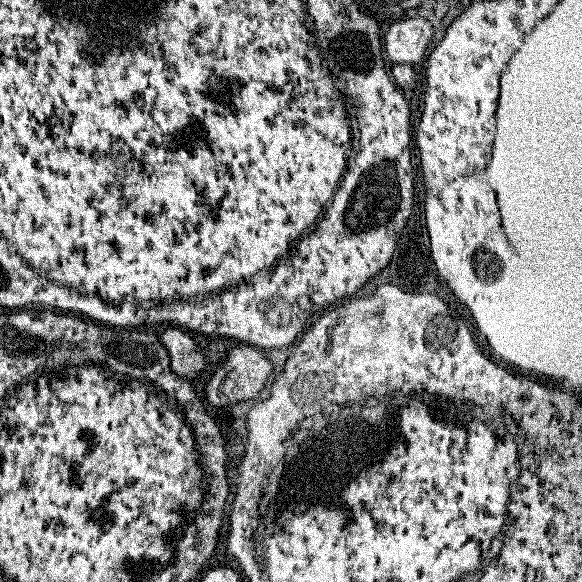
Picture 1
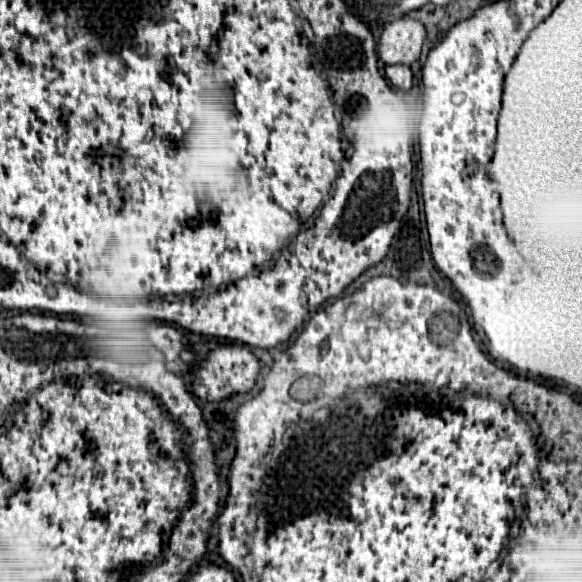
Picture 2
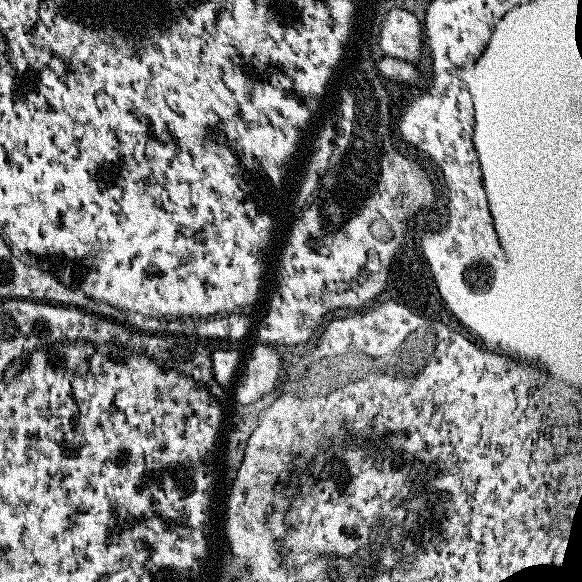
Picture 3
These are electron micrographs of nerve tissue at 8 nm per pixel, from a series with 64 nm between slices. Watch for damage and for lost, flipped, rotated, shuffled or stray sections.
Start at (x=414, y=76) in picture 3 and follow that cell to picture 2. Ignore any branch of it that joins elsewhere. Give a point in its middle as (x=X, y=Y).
(x=401, y=76)

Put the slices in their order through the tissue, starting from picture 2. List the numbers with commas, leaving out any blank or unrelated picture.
2, 1, 3

